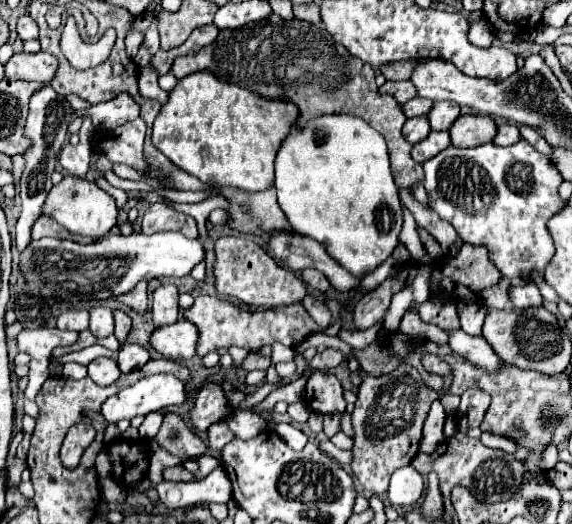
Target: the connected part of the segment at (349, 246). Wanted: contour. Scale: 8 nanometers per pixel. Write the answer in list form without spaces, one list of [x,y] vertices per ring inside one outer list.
[[[323,114],[303,128],[293,128],[281,142],[275,158],[277,200],[295,232],[321,242],[327,252],[353,276],[363,278],[385,262],[397,246],[403,224],[403,208],[397,184],[389,168],[389,154],[381,134],[353,114]]]

